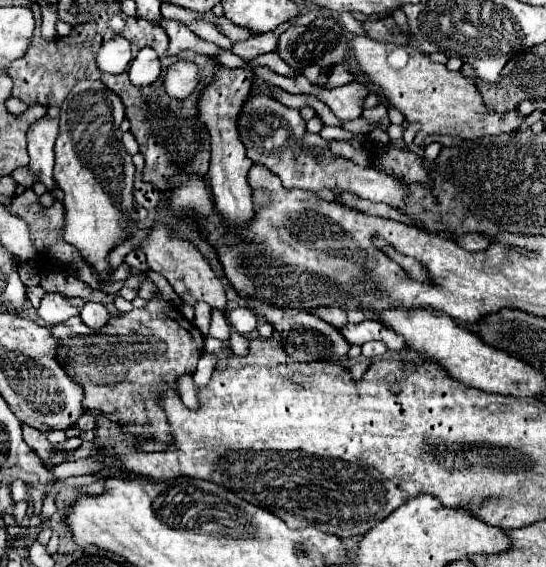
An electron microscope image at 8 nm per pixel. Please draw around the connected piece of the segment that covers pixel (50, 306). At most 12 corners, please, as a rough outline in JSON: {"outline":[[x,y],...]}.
{"outline":[[45,294],[37,314],[47,324],[77,316],[63,294]]}

